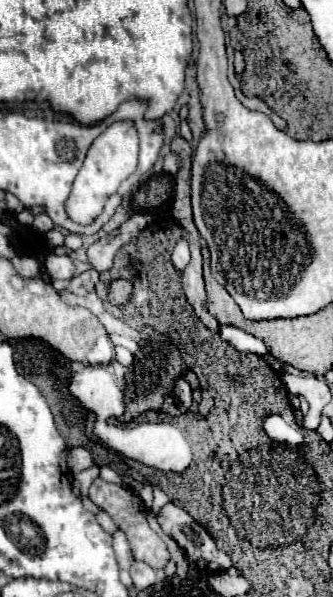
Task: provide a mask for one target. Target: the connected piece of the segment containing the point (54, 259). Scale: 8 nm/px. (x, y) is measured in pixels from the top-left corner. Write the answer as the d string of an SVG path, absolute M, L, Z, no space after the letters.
M51 254L45 260L45 268L53 280L71 280L75 274L75 266L73 266L73 260L69 256Z

